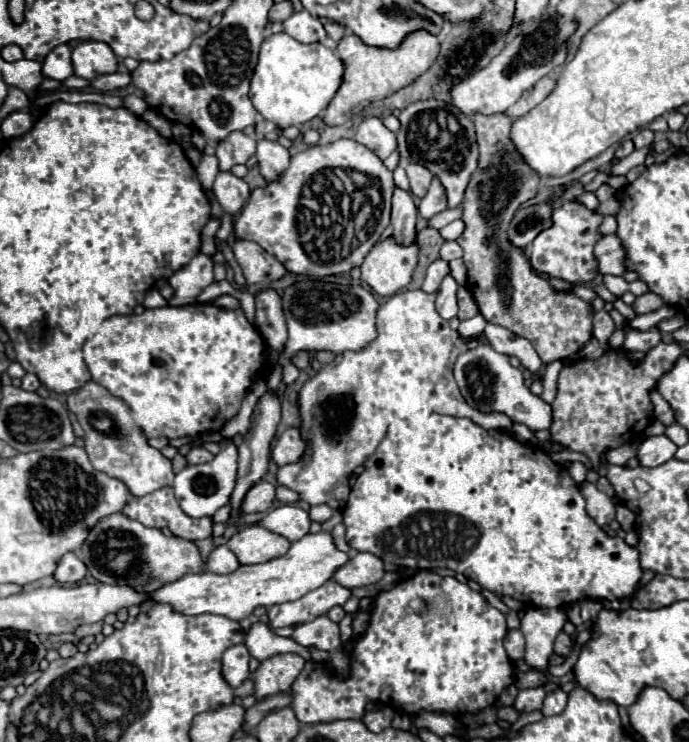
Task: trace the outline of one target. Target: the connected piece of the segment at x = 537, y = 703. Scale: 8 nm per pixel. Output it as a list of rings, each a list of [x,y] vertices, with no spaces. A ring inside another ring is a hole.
[[[549,682],[547,686],[539,686],[539,688],[529,688],[529,690],[521,690],[513,702],[513,708],[517,712],[533,712],[533,710],[539,710],[547,692],[555,690],[557,686],[553,682]]]

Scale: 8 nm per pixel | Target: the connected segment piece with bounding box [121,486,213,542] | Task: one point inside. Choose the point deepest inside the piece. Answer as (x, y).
(159, 510)

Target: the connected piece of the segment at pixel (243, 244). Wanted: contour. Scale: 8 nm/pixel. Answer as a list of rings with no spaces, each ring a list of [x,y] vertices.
[[[233,240],[233,254],[237,264],[241,266],[241,272],[245,276],[247,284],[259,284],[265,286],[285,274],[285,268],[281,262],[267,254],[259,244],[249,240]]]

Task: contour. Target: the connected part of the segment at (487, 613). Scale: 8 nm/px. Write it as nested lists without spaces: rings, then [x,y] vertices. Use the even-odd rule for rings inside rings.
[[[421,570],[411,578],[399,580],[391,590],[375,596],[369,626],[353,644],[349,676],[339,678],[327,674],[321,664],[305,662],[305,668],[295,678],[289,694],[291,708],[301,724],[335,722],[335,720],[361,720],[365,706],[381,700],[393,708],[401,708],[407,714],[427,712],[479,712],[499,698],[505,686],[511,686],[513,664],[503,648],[507,634],[505,616],[493,608],[479,592],[473,592],[467,584],[451,578],[437,576],[435,572]]]

